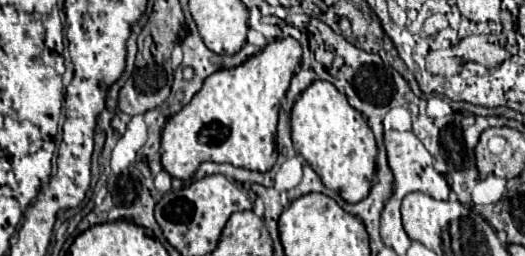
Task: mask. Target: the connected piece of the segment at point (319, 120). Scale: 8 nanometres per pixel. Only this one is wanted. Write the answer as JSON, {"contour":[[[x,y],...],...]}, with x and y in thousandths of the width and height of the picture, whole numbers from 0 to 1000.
{"contour":[[[600,313],[562,398],[554,438],[554,539],[566,594],[615,695],[615,719],[657,789],[684,789],[707,742],[714,688],[718,555],[691,461],[661,383],[619,313]]]}

